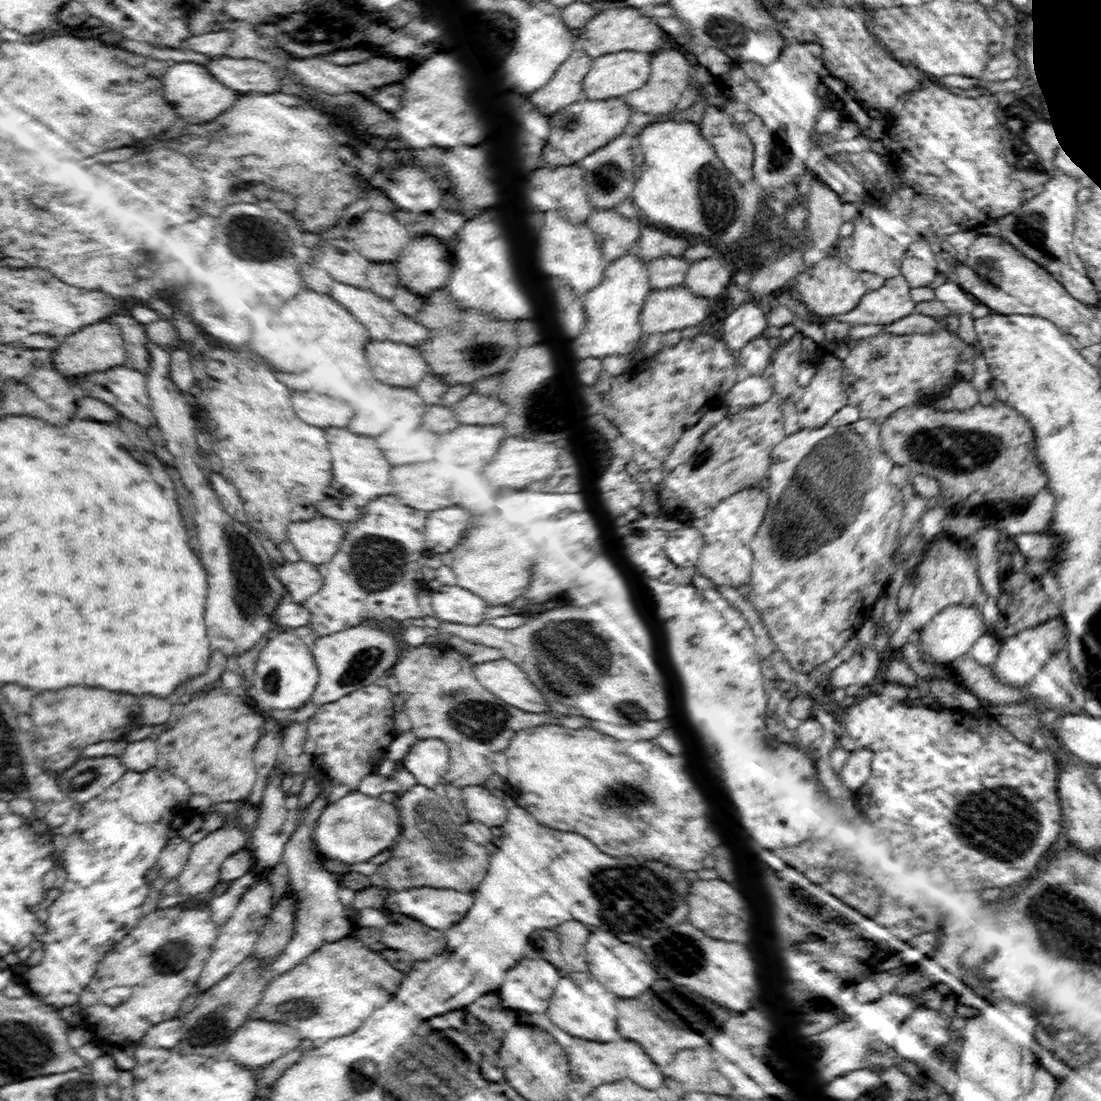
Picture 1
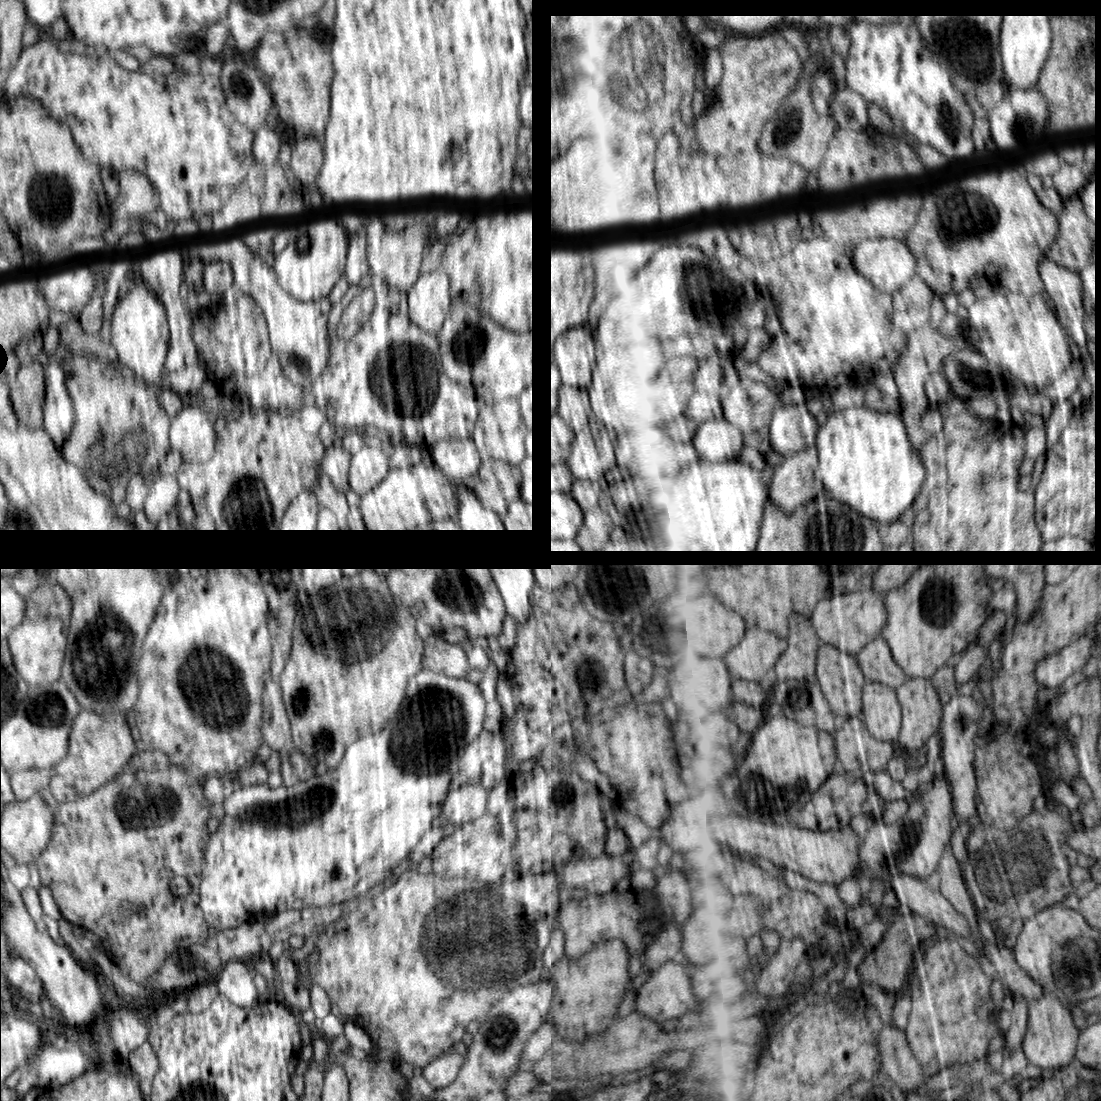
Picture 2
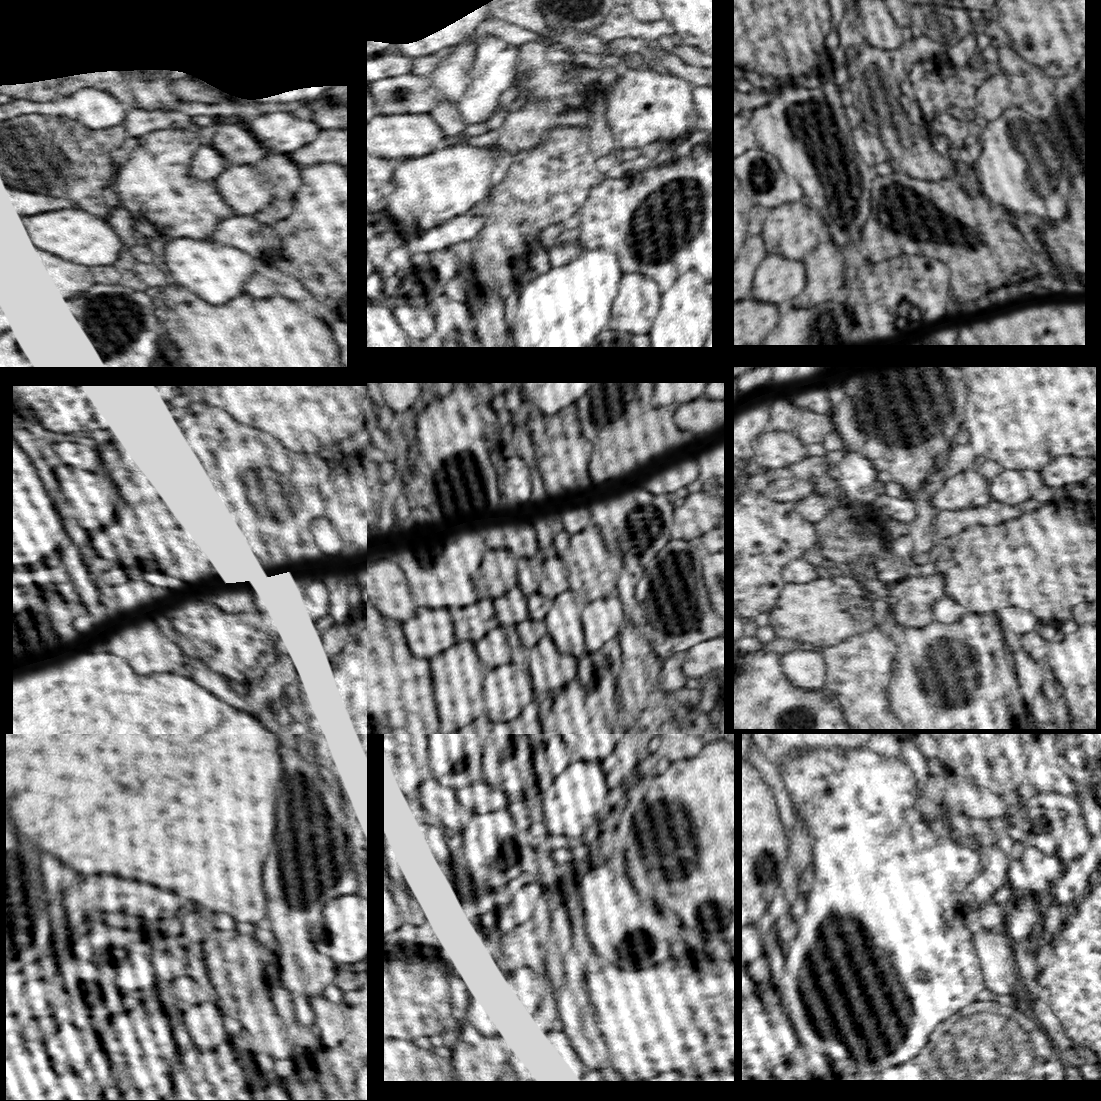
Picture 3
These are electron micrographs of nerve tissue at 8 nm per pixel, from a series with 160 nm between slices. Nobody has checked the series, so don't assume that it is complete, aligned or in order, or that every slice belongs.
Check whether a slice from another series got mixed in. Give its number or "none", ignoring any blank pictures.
none

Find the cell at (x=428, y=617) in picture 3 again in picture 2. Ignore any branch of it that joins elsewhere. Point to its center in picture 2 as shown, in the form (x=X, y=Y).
(x=573, y=355)

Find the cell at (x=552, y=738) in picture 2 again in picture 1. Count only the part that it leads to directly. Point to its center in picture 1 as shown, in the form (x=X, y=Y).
(x=687, y=445)

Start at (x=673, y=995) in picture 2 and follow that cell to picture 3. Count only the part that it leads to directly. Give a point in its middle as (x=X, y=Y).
(x=1013, y=488)

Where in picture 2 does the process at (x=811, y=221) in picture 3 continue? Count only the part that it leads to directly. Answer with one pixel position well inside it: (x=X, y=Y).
(x=921, y=710)

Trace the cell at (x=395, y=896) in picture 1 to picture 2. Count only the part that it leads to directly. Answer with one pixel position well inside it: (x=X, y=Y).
(x=57, y=419)

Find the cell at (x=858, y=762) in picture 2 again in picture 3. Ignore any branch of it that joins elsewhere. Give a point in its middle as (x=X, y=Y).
(x=826, y=269)

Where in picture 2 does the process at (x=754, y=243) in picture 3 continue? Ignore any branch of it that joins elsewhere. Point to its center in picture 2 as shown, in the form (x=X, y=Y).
(x=875, y=662)

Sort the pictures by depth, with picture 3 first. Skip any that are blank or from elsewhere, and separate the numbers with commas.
3, 1, 2

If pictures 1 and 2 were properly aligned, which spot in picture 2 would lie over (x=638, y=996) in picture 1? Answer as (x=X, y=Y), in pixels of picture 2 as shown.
(x=6, y=664)

